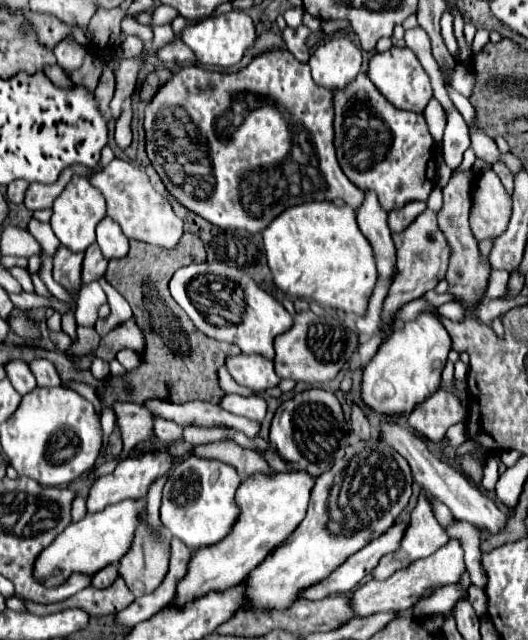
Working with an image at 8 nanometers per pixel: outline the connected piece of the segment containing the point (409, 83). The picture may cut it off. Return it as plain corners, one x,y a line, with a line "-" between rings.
392,46
386,52
376,52
370,62
368,62
368,70
366,70
370,82
378,88
378,92
398,110
410,110
410,112
422,112
428,104
428,100
432,98
432,86
430,86
430,78
424,72
424,68
420,66
418,58
414,56
412,50
408,48
396,48

